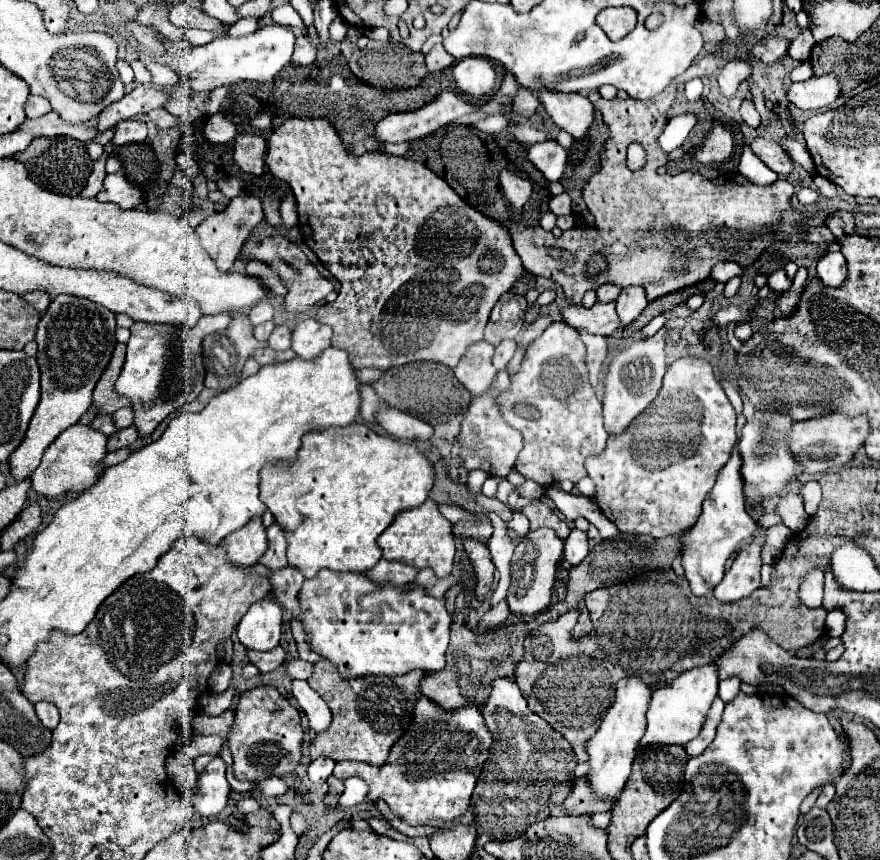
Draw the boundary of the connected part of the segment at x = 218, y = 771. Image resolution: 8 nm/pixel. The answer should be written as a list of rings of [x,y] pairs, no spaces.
[[[212,759],[208,767],[198,775],[198,791],[190,795],[198,815],[216,817],[228,805],[230,785],[226,781],[226,763]]]

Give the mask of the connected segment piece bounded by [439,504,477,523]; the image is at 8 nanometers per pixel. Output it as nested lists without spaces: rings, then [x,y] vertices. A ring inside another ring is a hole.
[[[440,504],[439,511],[451,523],[456,523],[463,518],[470,519],[472,521],[476,521],[477,519],[475,515],[456,505]]]

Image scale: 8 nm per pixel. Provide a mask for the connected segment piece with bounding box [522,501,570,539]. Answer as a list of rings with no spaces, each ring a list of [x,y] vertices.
[[[532,501],[530,505],[526,505],[522,509],[522,513],[530,519],[530,529],[540,529],[540,527],[550,527],[554,529],[562,539],[568,537],[570,529],[568,529],[568,523],[556,515],[556,511],[548,505],[544,505],[542,501]]]

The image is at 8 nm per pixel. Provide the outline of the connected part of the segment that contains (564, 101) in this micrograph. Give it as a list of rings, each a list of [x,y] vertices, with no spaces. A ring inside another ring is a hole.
[[[536,93],[546,107],[546,113],[562,131],[570,133],[576,141],[588,135],[594,121],[594,105],[580,93]]]

